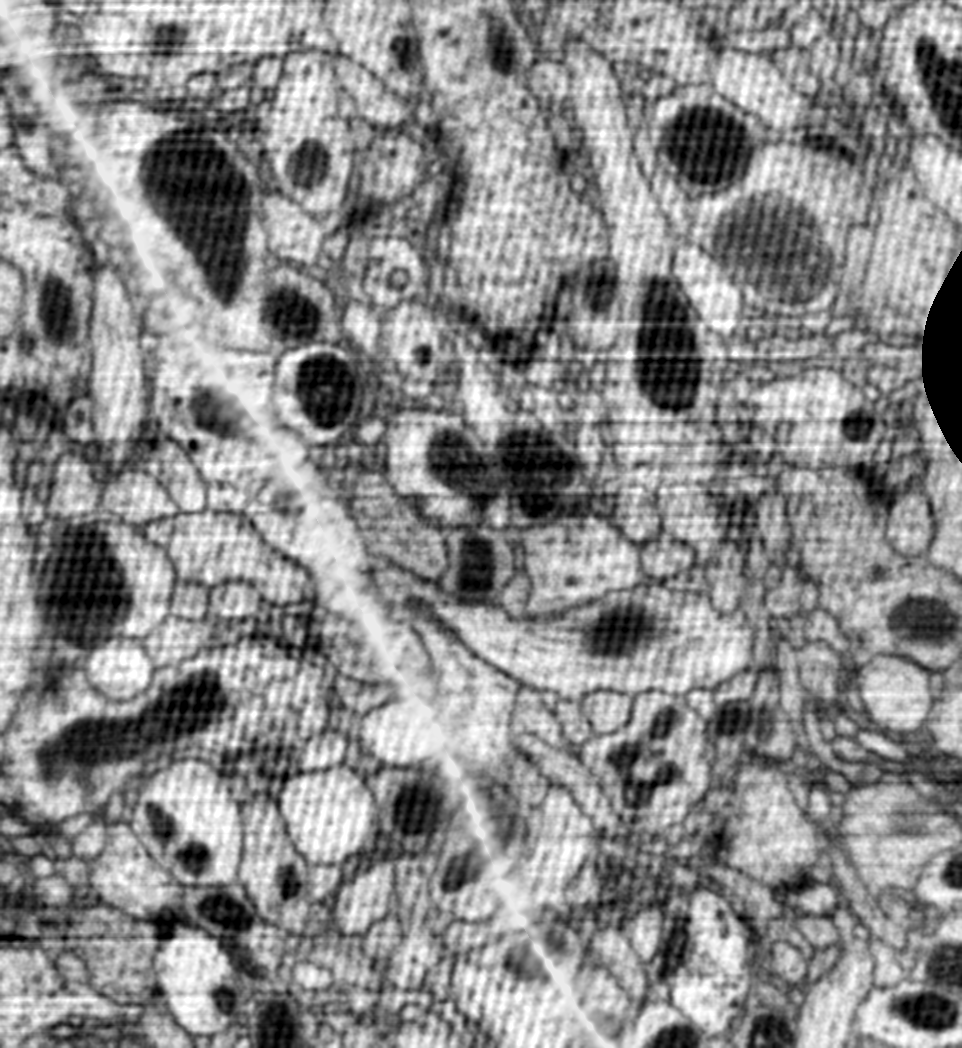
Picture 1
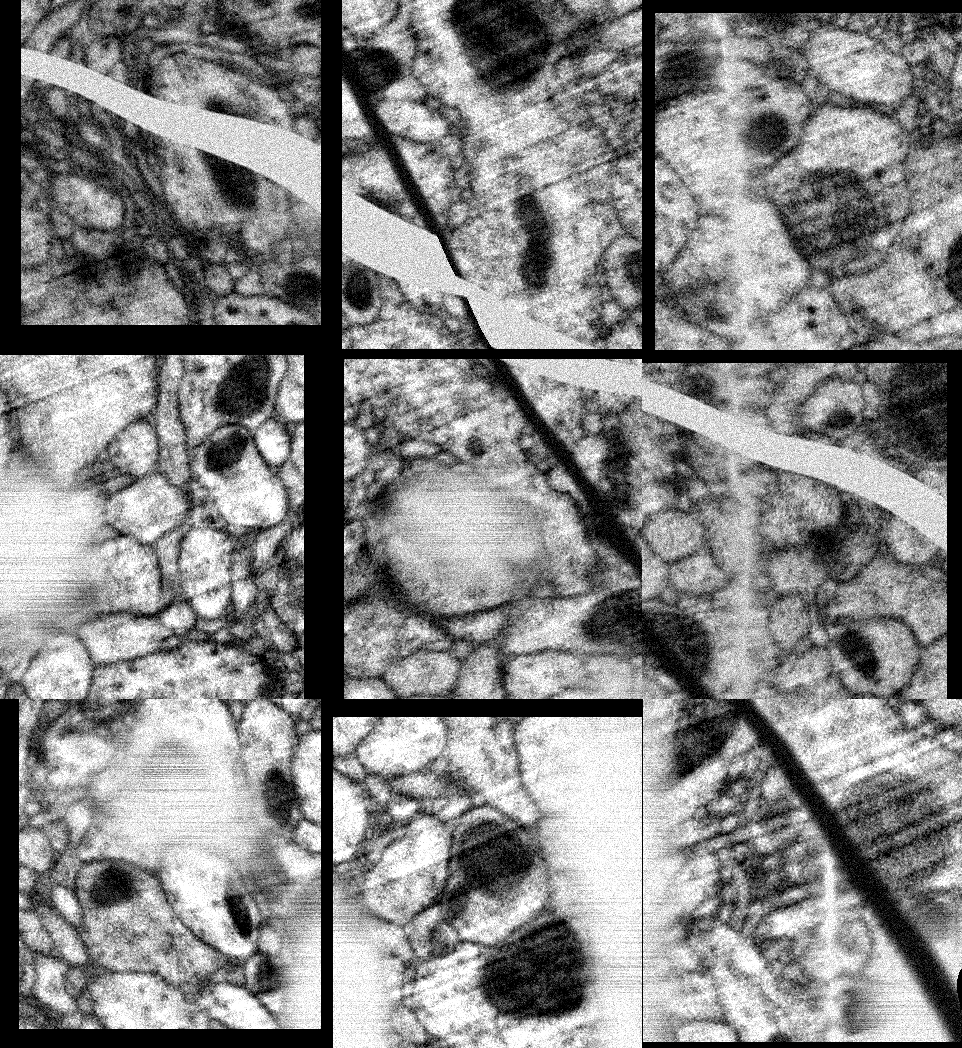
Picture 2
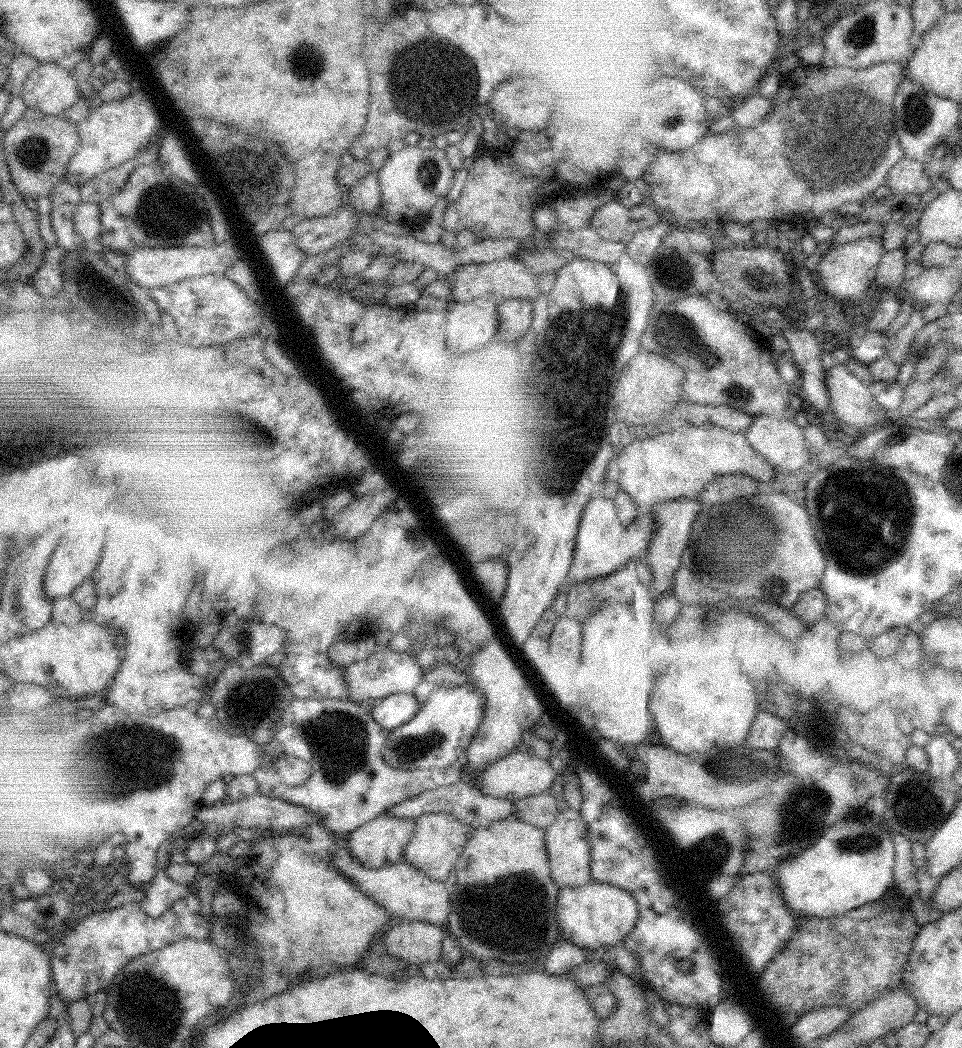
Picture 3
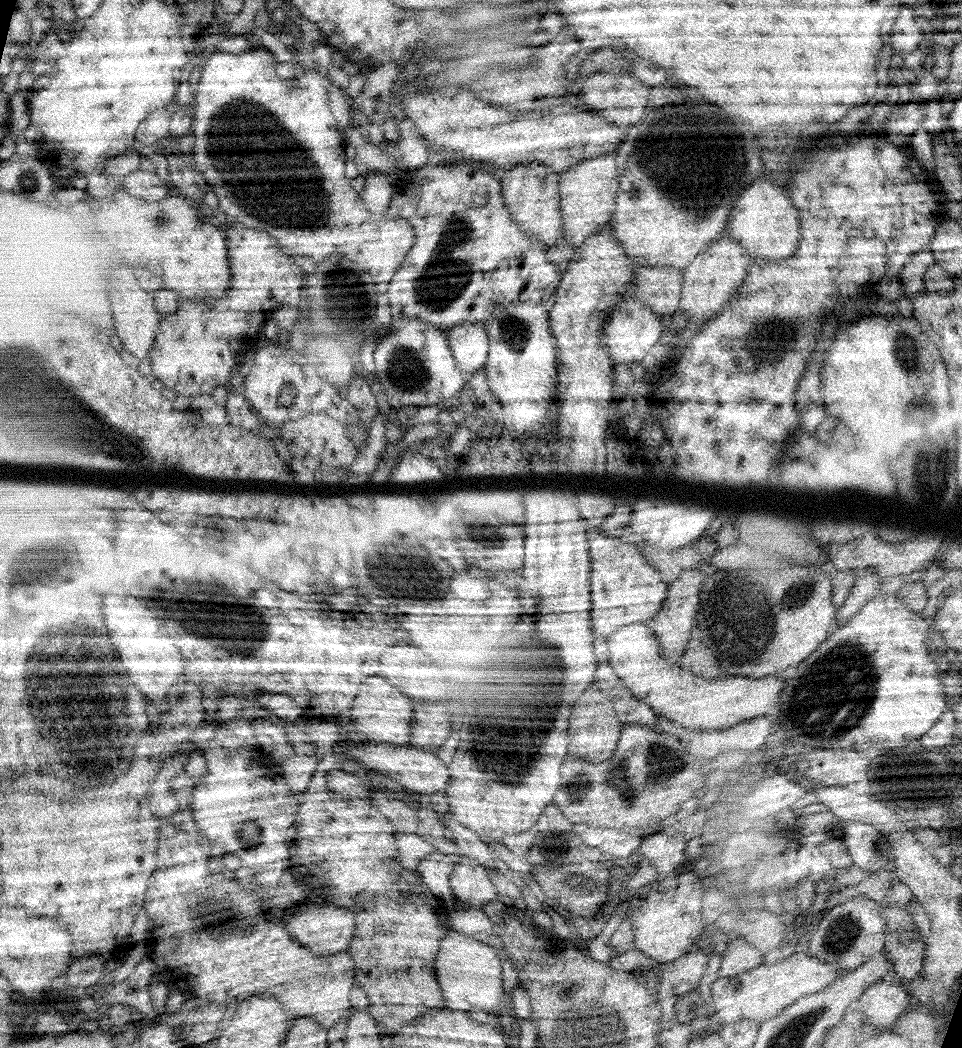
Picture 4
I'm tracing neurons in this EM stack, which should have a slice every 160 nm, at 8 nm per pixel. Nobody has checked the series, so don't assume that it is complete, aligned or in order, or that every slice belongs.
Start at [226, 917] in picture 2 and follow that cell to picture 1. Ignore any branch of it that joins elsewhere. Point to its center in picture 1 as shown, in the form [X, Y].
[194, 973]

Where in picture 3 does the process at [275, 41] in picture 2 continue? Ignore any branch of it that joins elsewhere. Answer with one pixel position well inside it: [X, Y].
[22, 607]

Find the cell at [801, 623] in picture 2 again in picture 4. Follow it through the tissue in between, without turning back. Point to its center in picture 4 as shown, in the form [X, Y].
[473, 885]

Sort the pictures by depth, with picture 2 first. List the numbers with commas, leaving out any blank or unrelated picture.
2, 3, 4, 1

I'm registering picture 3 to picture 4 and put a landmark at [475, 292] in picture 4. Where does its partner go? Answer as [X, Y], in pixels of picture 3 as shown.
[389, 751]

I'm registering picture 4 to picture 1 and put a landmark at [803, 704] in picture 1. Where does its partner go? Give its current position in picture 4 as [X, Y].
[526, 904]

